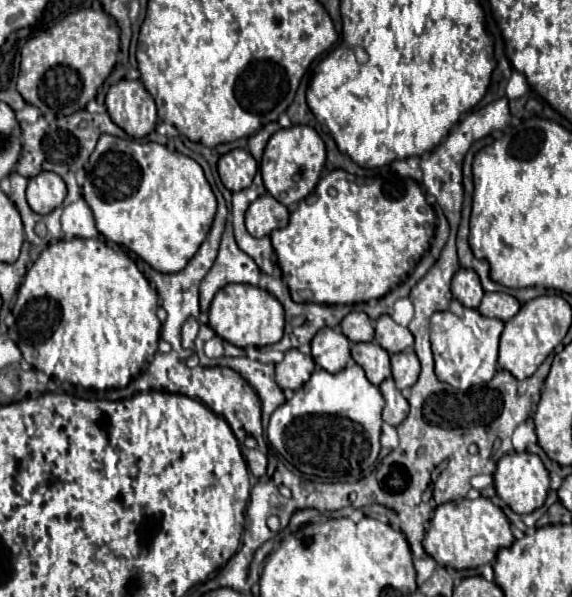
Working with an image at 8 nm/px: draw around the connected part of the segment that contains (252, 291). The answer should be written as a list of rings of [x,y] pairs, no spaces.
[[[227,285],[219,289],[211,301],[209,327],[225,341],[237,347],[267,347],[283,337],[285,311],[283,305],[265,289],[253,285]]]

